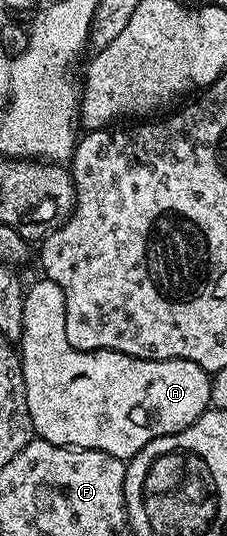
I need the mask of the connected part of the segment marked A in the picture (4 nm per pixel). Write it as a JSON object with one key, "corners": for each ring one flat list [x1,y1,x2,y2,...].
{"corners":[[40,279,25,290,25,302,23,303,23,335,19,342,19,352,21,354,21,366,23,367,23,379,27,387,27,411,31,411,31,423,33,432,40,440,56,445,67,445,70,449,94,449,103,451,107,455,115,455,122,459,128,459,138,453,147,443,151,443,156,437,171,435,191,427,195,419,199,419,210,408,211,383,210,374,205,372,203,367,199,367,190,361,183,359,167,359,166,361,148,361,132,357,126,353,116,353,110,349,96,349,92,353,82,353,75,347,67,343,67,327,65,326,65,298,61,296,61,289,56,283,48,279]]}

